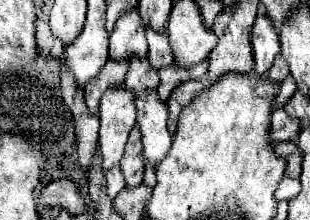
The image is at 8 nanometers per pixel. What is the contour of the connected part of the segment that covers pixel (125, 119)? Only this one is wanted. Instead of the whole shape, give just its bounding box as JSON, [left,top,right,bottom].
[98,84,136,172]

